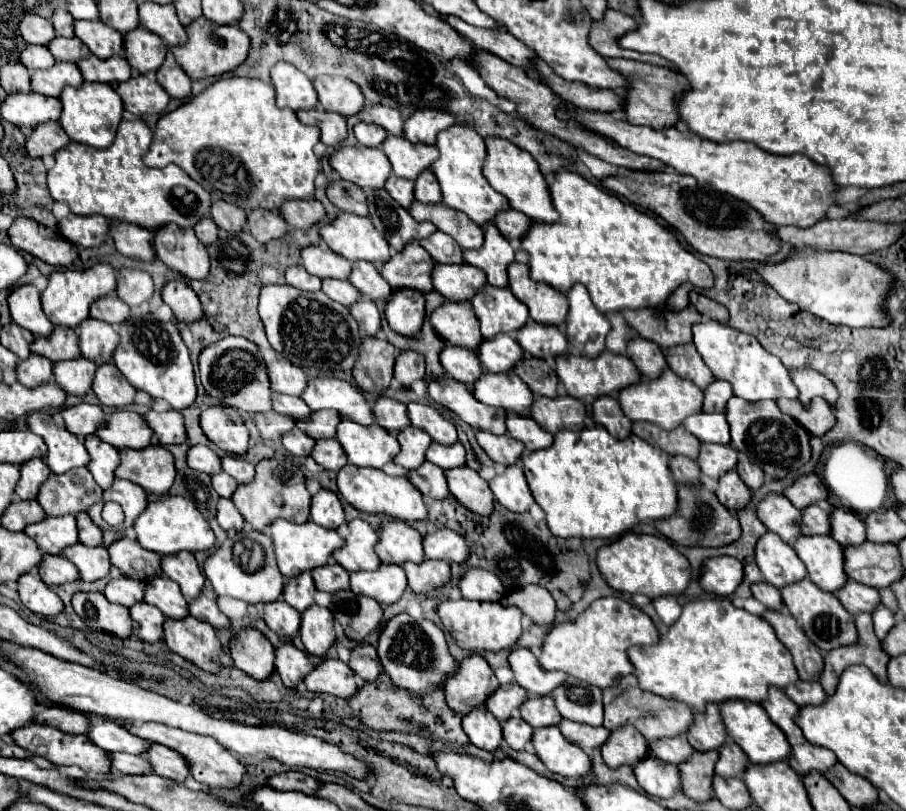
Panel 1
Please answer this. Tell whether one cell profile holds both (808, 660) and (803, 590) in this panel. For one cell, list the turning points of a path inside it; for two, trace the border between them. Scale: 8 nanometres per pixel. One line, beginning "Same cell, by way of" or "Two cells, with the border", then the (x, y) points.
Two cells, with the border (783, 608), (788, 613), (791, 613), (791, 616), (795, 618), (797, 624), (805, 632), (806, 637), (824, 654)

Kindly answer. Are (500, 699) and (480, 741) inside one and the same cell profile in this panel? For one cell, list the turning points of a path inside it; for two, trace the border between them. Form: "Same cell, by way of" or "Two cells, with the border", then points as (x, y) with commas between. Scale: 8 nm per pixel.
Two cells, with the border (485, 705), (485, 708), (489, 710), (489, 712), (493, 714), (493, 716), (497, 718), (497, 720), (500, 723), (502, 723)

